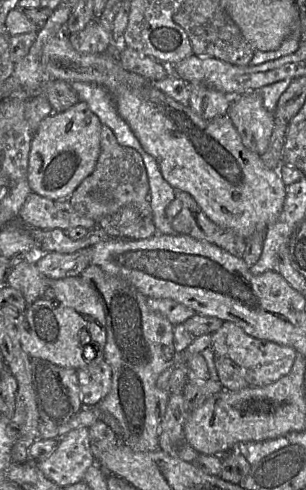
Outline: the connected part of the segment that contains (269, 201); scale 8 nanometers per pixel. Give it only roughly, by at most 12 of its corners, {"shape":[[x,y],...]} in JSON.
{"shape":[[42,49],[104,87],[165,180],[245,239],[287,194],[228,114],[204,119],[109,53]]}

